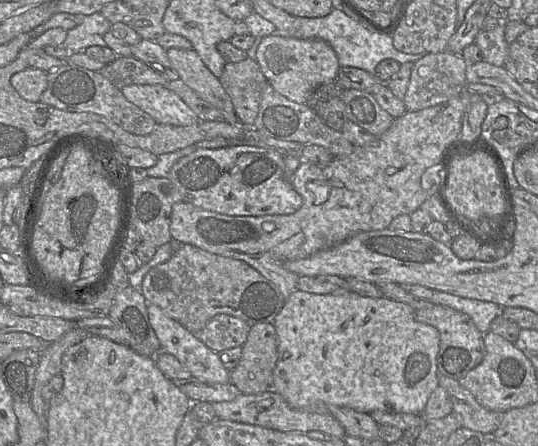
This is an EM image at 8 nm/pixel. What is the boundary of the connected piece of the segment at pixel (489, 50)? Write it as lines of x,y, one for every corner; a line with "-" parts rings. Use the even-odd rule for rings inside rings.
499,20
499,24
490,31
481,30
474,43
480,48
483,61
504,67
509,53
509,44
505,40
506,20

